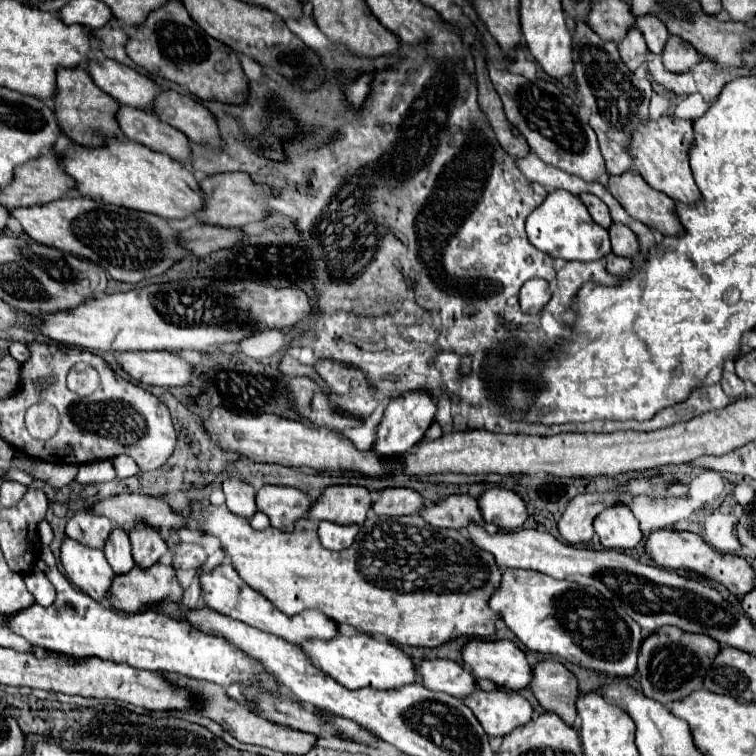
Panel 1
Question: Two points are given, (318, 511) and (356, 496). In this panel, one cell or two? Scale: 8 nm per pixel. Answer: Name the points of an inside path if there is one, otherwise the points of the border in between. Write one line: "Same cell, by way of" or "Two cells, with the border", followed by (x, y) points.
Same cell, by way of (335, 511), (354, 494)

